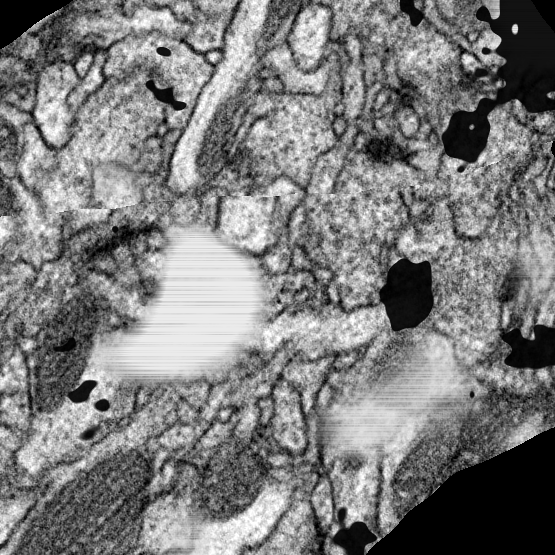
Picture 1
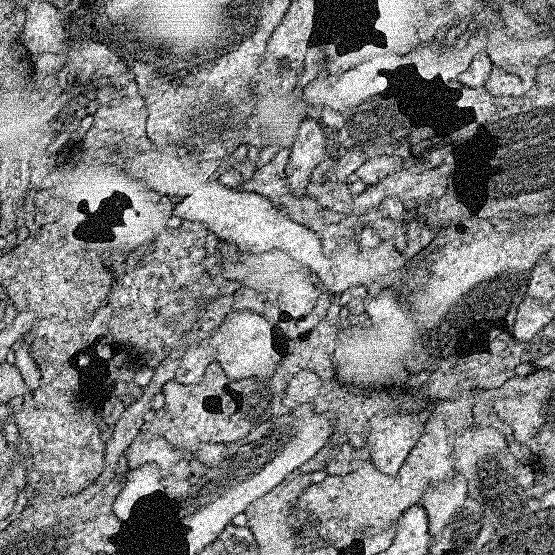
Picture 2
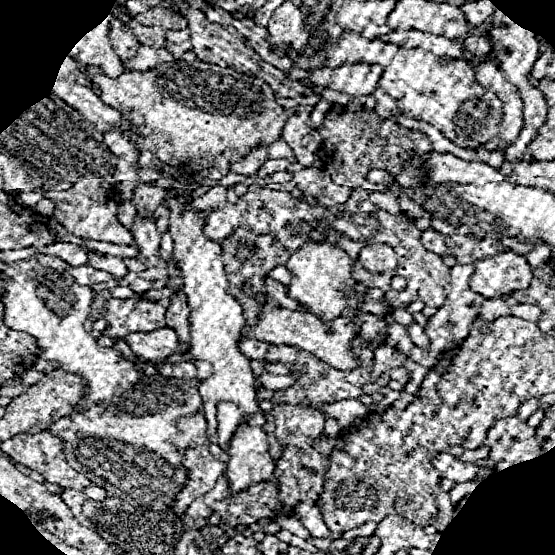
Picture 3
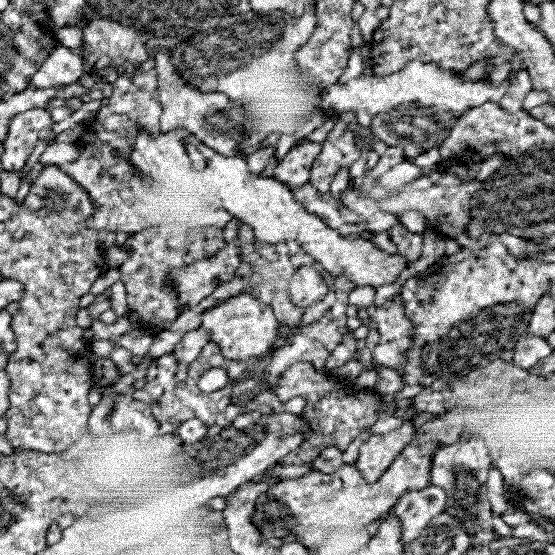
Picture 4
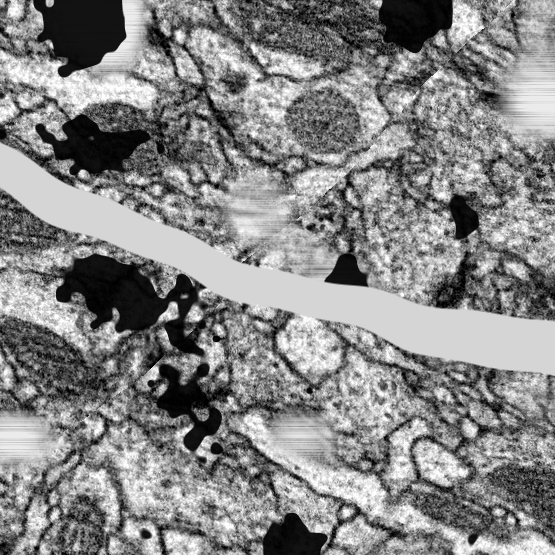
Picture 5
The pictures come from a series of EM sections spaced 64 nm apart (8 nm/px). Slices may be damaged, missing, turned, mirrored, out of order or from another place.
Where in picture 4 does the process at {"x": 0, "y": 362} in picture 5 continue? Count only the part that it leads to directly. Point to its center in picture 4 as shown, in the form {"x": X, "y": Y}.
{"x": 527, "y": 351}

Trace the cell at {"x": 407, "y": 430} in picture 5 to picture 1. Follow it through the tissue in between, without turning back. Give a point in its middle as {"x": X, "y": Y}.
{"x": 280, "y": 58}

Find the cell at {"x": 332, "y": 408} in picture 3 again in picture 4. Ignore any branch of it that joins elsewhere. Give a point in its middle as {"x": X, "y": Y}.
{"x": 114, "y": 256}

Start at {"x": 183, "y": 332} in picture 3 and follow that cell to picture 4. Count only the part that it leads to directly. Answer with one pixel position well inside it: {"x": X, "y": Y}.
{"x": 337, "y": 217}

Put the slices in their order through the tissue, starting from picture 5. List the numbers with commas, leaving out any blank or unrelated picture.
5, 1, 2, 4, 3

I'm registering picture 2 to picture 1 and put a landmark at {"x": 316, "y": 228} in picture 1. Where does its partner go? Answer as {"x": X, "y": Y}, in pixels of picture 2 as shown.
{"x": 196, "y": 311}

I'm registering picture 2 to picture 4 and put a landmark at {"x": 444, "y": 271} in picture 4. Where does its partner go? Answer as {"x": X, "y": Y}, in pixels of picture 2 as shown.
{"x": 431, "y": 256}

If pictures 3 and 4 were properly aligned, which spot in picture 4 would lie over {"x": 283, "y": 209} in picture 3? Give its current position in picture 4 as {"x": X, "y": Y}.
{"x": 311, "y": 342}

